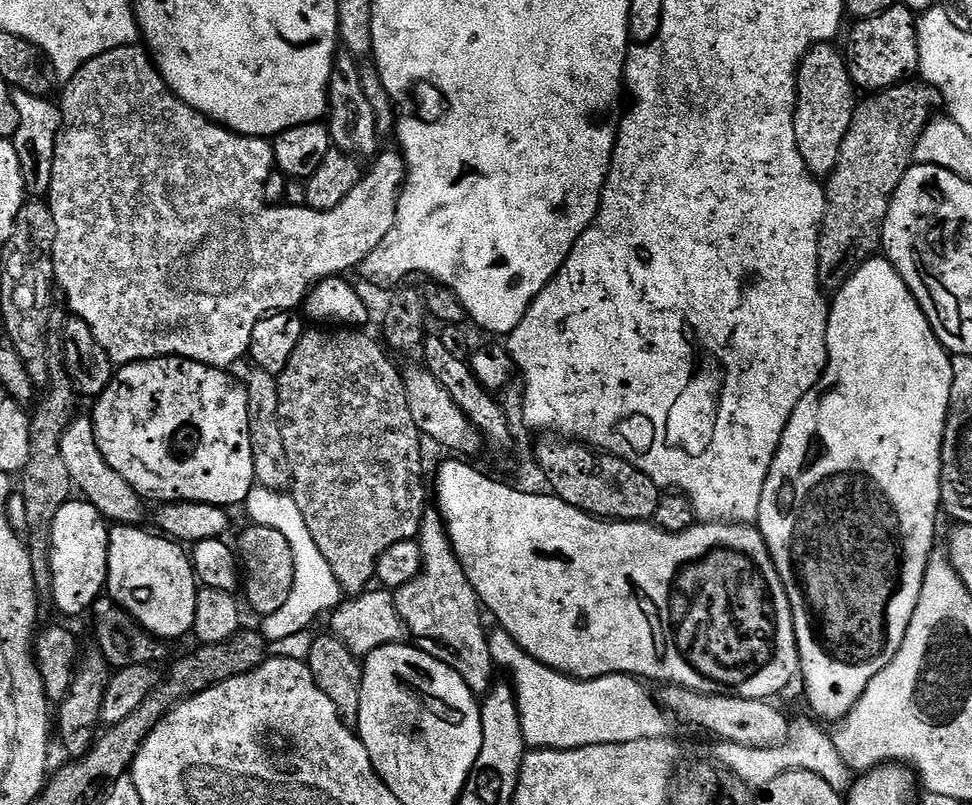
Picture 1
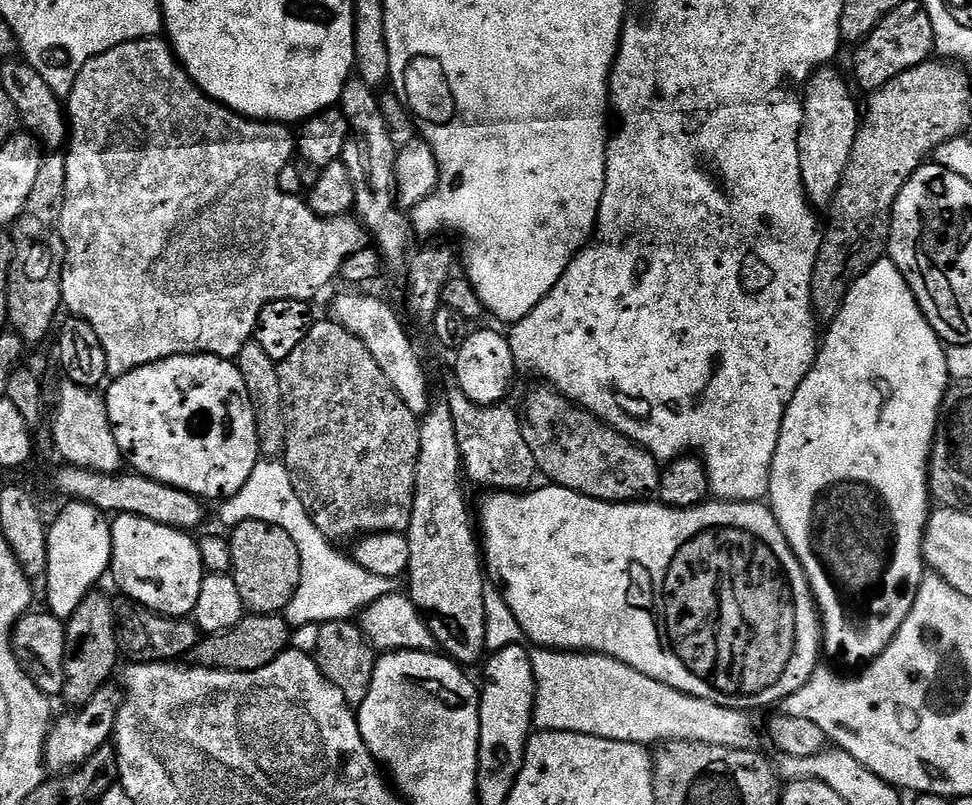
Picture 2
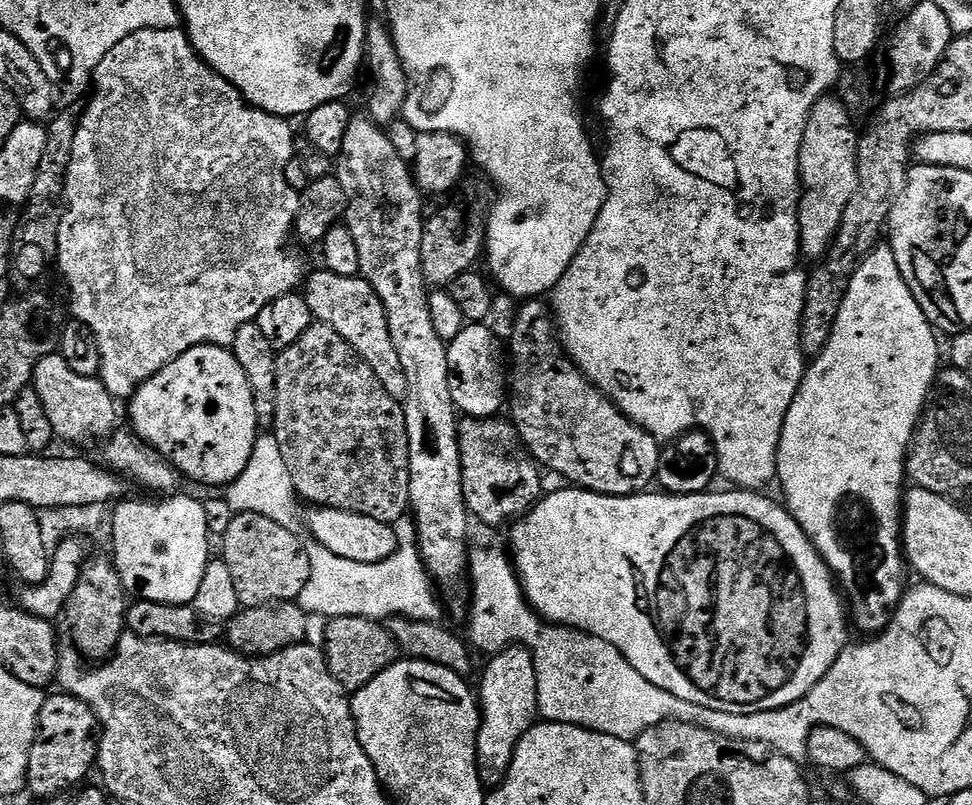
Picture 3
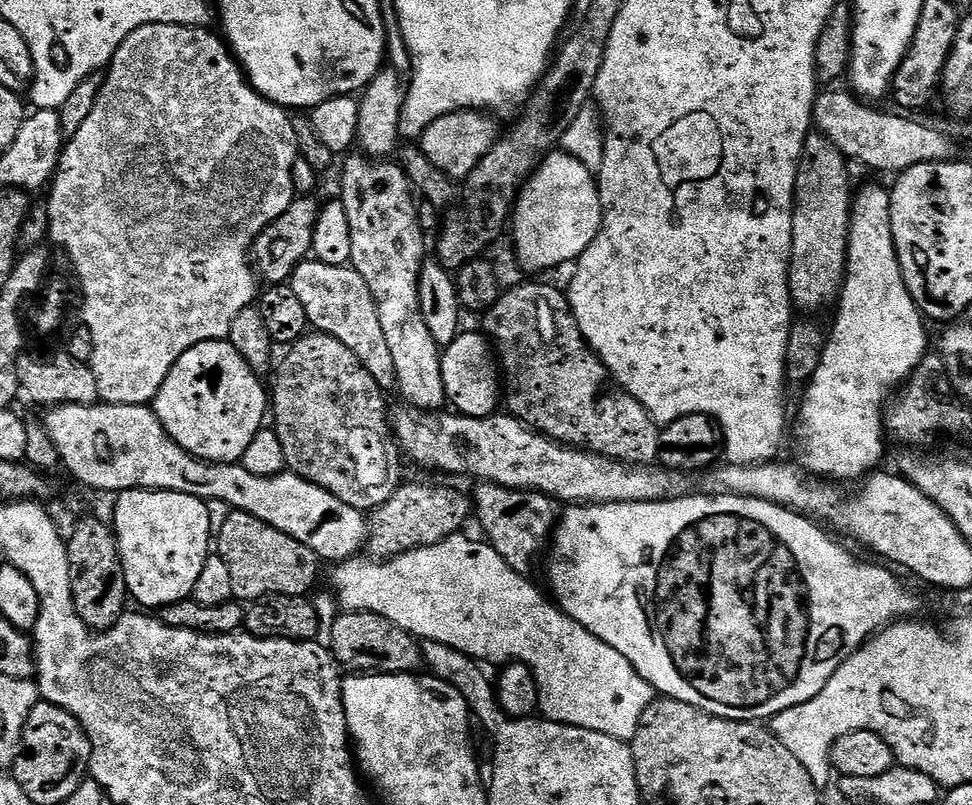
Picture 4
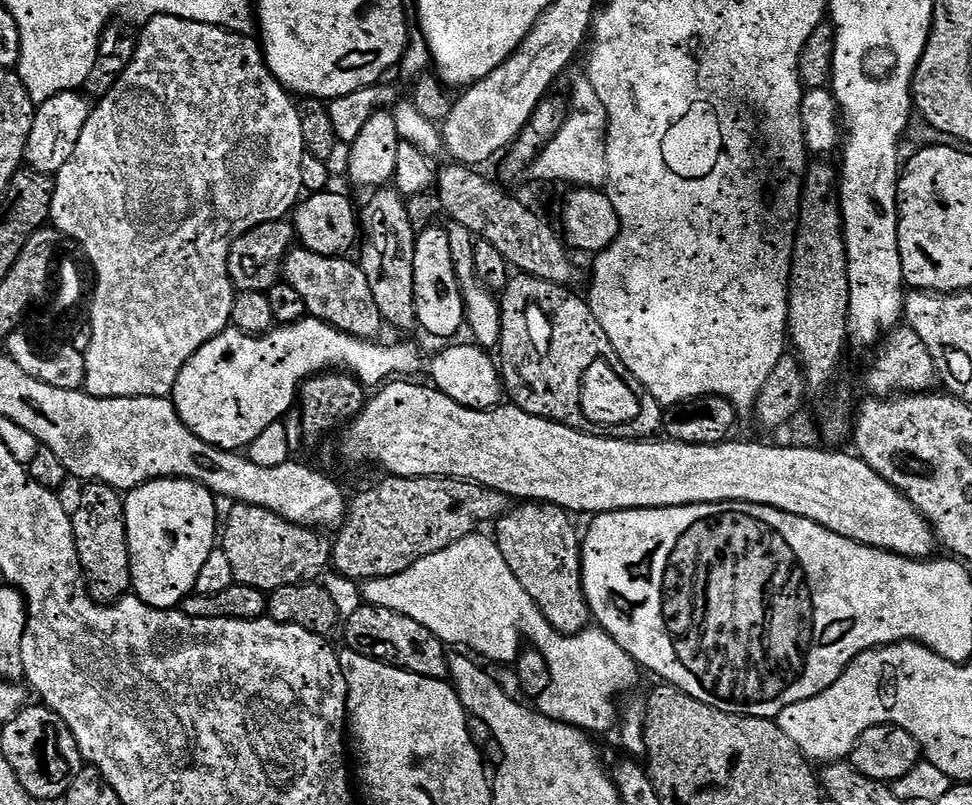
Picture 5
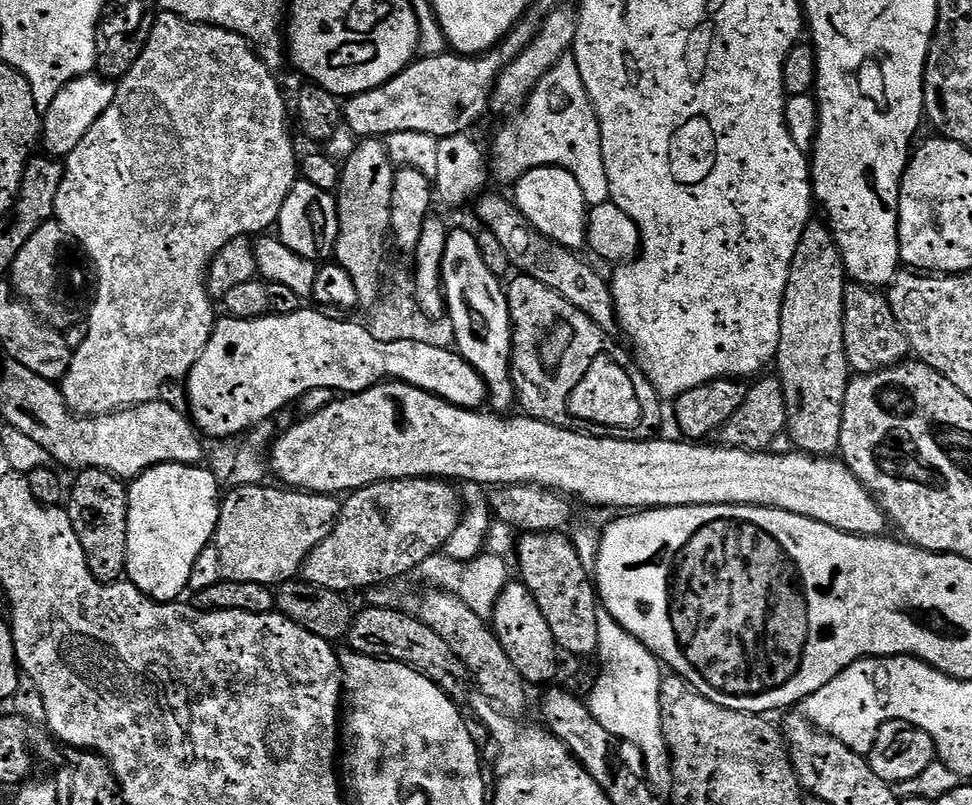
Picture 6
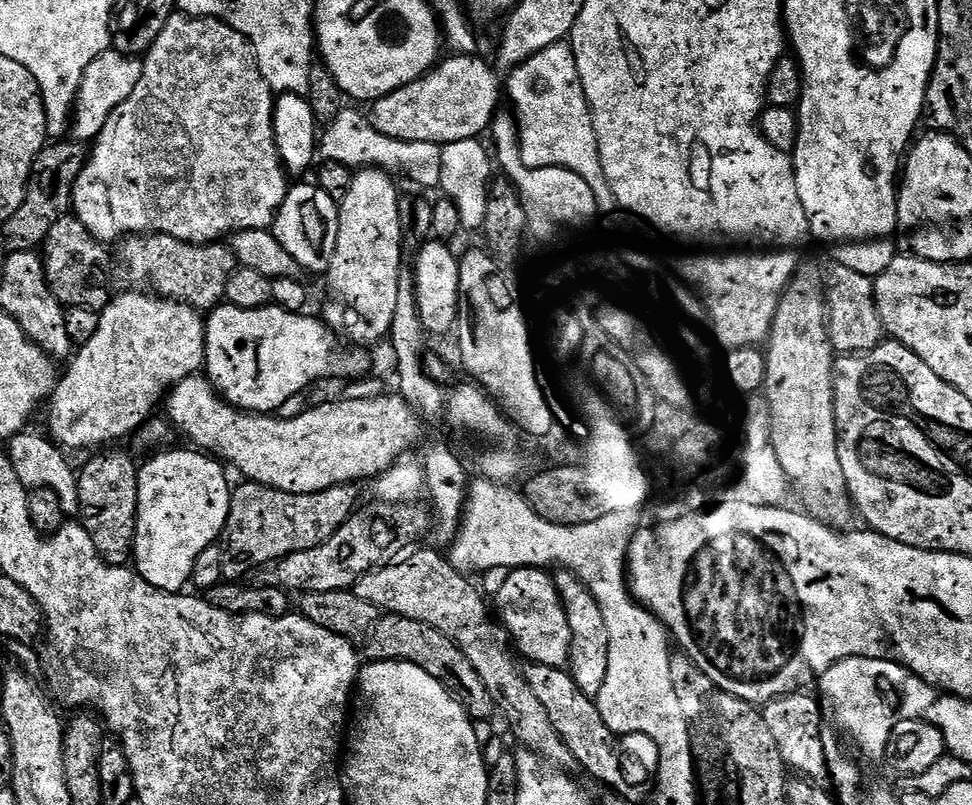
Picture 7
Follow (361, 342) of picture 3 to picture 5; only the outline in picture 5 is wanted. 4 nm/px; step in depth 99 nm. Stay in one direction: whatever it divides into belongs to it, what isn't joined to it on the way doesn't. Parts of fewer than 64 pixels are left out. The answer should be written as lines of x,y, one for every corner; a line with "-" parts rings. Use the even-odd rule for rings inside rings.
296,246
284,257
282,280
298,290
302,302
306,302
311,319
321,320
323,324
357,336
360,340
375,341
381,335
378,302
374,302
374,294
370,294
370,282
359,263
352,261
351,264
348,258
314,254
309,248

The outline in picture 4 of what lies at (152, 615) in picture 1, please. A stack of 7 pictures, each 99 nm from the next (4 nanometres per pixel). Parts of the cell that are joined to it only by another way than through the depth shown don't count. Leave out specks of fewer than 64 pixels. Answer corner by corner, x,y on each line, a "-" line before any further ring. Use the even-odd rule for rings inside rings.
132,488
129,492
121,492
117,498
114,521
116,541
120,547
122,566
126,574
128,595
136,600
141,609
159,610
167,604
176,604
180,600
191,597
194,586
198,582
198,574
202,574
202,566
208,561
210,549
208,543
214,540
214,524
208,513
209,505
203,500
181,492
162,492
150,488

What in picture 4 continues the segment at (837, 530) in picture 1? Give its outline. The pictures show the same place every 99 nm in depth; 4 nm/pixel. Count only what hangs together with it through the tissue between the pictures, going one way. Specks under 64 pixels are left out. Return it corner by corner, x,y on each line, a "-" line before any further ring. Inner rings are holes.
872,184
869,188
862,189
861,192
859,189
852,205
852,230
848,233
848,266
844,274
844,286
841,288
838,297
840,313
836,316
836,325
833,326
832,332
830,328
830,331
827,333
824,353
820,355
820,361
818,362
818,370
814,370
812,381
803,389
804,401
800,404
800,421
796,424
796,457
794,457
794,460
807,475
813,478
827,478
832,482
856,479
856,481
859,481
861,478
867,477
879,465
876,463
884,456
886,405
889,403
893,393
908,380
909,376
912,375
929,351
928,336
924,333
924,324
926,325
925,317
912,300
912,295
902,278
902,270
896,257
896,247
894,246
892,227
890,226
891,201
892,194
887,187
879,188
878,185

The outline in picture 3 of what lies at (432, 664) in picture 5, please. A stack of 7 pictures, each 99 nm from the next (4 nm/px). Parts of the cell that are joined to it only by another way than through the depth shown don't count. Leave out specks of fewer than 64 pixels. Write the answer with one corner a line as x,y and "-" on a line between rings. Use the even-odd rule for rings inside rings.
334,616
326,626
326,638
322,649
328,669
333,678
344,687
345,693
354,694
366,685
382,670
396,663
401,650
391,632
381,621
367,620
361,616

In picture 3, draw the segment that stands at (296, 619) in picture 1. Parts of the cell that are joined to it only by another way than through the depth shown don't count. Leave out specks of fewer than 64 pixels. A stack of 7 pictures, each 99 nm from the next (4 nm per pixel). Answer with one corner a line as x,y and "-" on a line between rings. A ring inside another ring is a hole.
257,435
254,442
254,451
246,470
234,481
227,485
228,504
232,507
233,513
253,512
262,514
282,526
292,528
292,519
296,516
296,504
298,497
296,487
290,478
290,470
286,470
286,462
282,458
282,450
278,446
275,435
-
312,542
307,545
308,553
310,554
310,582
306,582
306,590
302,590
300,599
298,601
301,608
309,614
317,616
327,616
329,618
334,616
361,616
367,620
378,620
381,622
387,621
389,618
407,618
409,620
431,620
433,622
439,621
440,604
442,608
442,600
438,595
437,585
434,583
431,572
424,565
424,560
420,556
420,549
416,546
401,546
397,548
396,552
390,557
377,564
367,564
366,562
350,562
346,558
338,558
338,554
330,554
330,550
326,550
321,544

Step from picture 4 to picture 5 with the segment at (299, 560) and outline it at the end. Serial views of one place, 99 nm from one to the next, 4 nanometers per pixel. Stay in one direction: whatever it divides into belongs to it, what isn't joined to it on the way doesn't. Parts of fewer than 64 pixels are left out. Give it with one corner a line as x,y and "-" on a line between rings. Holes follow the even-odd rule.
249,504
231,505
232,513
228,521
222,524
222,547
226,558
230,558
230,570
234,570
234,581
243,584
245,588
256,588
265,594
271,594
282,586
303,584
317,579
316,575
325,567
329,567
332,559
332,544
327,535
311,528
304,528
301,524
291,524
278,514
265,508
250,506

